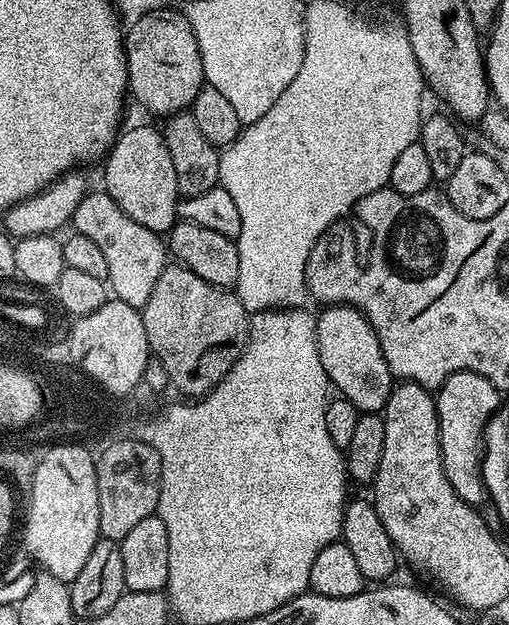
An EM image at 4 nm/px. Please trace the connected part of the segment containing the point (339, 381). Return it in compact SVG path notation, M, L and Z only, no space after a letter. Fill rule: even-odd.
M330 304L321 315L317 315L318 351L320 364L324 364L330 377L331 387L338 390L363 414L377 414L386 409L390 391L396 385L396 379L390 373L380 348L380 340L372 324L354 306Z

